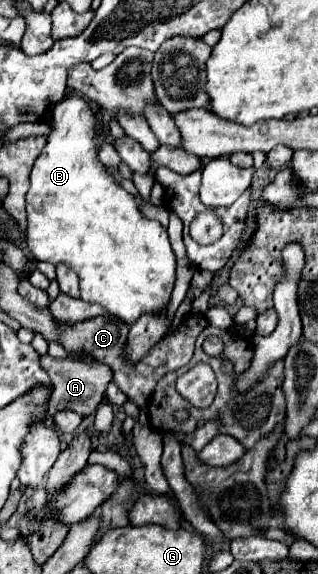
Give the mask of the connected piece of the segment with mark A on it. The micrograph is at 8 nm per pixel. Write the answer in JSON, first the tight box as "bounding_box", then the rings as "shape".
{"bounding_box":[42,355,112,430],"shape":[[[50,355],[42,357],[42,367],[46,367],[46,371],[50,371],[50,379],[54,383],[54,391],[48,403],[48,417],[46,426],[49,429],[56,430],[53,422],[53,416],[57,411],[65,409],[80,413],[82,417],[88,417],[92,413],[96,413],[98,405],[104,399],[104,391],[108,387],[108,383],[112,381],[112,369],[104,363],[84,363],[84,361],[74,361],[74,359],[54,359]]]}

